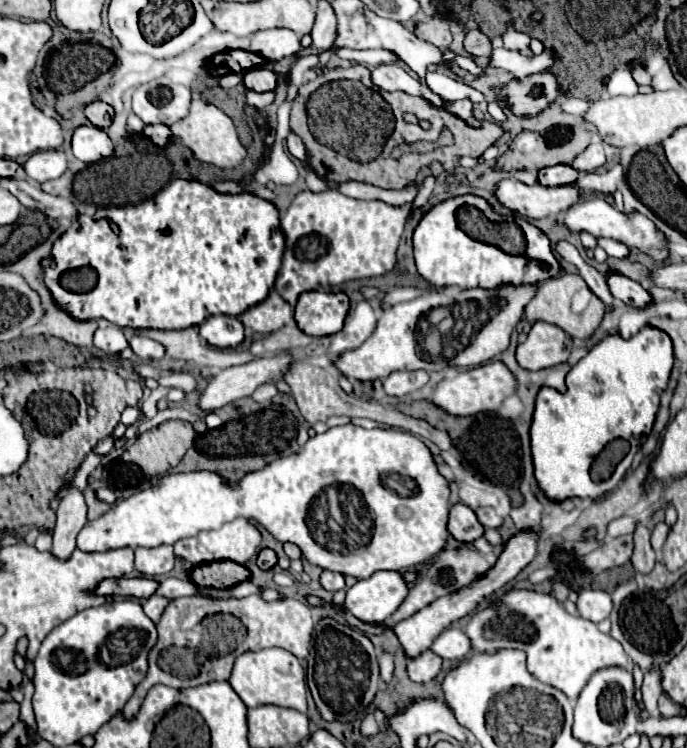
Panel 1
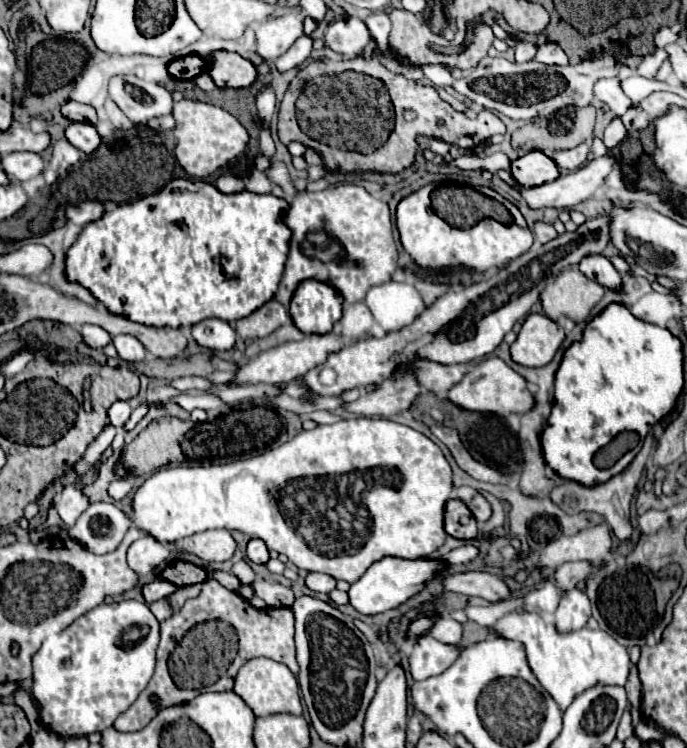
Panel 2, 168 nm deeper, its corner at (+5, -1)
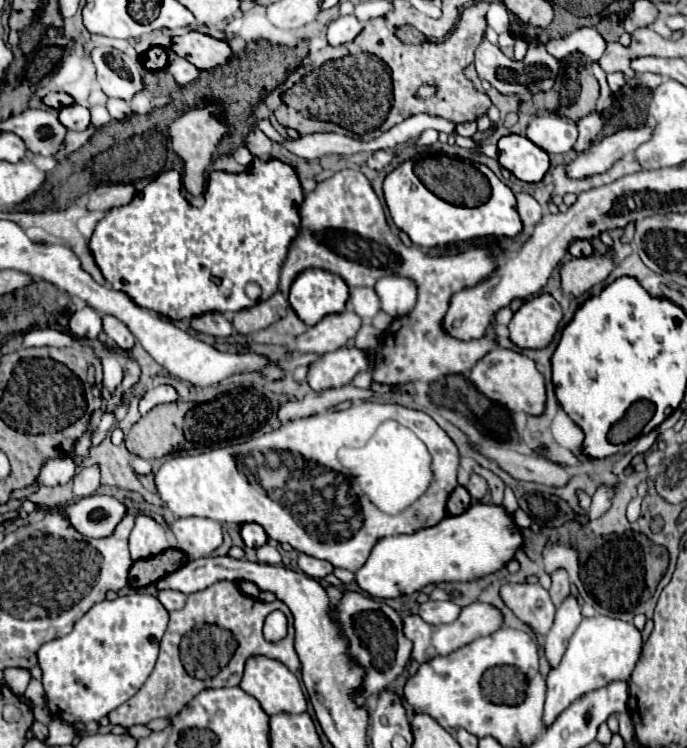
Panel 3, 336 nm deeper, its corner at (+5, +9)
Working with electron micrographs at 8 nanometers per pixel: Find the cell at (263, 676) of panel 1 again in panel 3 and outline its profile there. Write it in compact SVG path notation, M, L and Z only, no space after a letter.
M252 656L246 662L246 670L244 670L244 678L240 682L240 688L244 692L248 692L250 696L254 696L260 706L264 708L266 714L280 714L280 712L288 712L288 714L302 714L308 708L306 696L300 688L298 678L278 660L266 658L266 656Z

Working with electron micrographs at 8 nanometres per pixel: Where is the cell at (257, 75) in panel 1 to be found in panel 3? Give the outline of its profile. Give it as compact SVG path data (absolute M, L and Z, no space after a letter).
M186 32L180 36L172 36L172 44L168 46L168 50L186 58L200 70L222 66L232 56L232 50L224 40L216 40L202 32Z

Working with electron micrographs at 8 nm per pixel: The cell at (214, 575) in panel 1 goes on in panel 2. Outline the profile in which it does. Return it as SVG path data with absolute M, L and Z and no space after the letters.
M174 560L166 570L162 572L162 578L176 584L176 586L192 586L192 584L202 584L208 580L208 570L202 566L196 566L192 562L184 560Z

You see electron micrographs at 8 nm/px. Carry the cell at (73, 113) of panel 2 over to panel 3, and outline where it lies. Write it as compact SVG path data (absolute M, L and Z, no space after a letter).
M50 92L42 98L42 102L50 108L62 108L62 106L70 106L74 100L68 94L60 94L60 92Z

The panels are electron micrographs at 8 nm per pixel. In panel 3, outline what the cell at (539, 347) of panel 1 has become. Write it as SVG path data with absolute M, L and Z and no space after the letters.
M546 292L536 294L514 312L508 328L510 340L520 348L546 348L562 320L560 304Z

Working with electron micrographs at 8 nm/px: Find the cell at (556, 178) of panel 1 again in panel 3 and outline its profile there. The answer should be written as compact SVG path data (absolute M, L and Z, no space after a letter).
M508 134L498 140L498 162L524 182L540 182L550 168L548 154L518 134Z

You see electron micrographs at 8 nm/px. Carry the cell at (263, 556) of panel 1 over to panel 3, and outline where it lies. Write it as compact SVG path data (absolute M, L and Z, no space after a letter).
M254 522L242 524L240 526L240 536L242 536L242 540L248 548L260 548L262 544L268 542L268 536L266 536L264 528L260 524L254 524Z

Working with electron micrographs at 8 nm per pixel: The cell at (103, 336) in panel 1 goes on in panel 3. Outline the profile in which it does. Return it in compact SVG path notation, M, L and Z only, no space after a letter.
M84 306L68 318L68 330L78 338L94 340L102 332L102 316L94 308Z

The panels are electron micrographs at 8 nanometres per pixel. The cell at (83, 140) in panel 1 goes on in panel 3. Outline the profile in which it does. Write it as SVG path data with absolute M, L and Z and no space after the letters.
M70 104L60 108L60 122L68 130L86 130L90 124L90 112L80 104Z

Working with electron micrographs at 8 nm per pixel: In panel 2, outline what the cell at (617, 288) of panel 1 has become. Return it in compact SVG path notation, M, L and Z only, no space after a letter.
M594 254L594 256L582 258L582 262L580 262L580 272L582 272L586 278L590 278L590 280L602 284L606 290L622 292L622 274L620 274L620 272L612 266L612 262L610 262L608 258L604 258L604 256Z

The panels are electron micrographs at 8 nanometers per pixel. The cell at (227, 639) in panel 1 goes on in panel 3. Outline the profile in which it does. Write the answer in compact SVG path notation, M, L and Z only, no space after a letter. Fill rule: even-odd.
M220 580L202 592L190 594L182 610L170 612L170 624L160 642L156 668L148 676L146 684L130 700L126 700L126 704L114 708L108 718L112 724L128 728L132 724L148 724L154 718L178 716L198 692L206 688L238 686L242 680L244 664L250 656L274 658L282 662L290 672L296 672L300 668L300 660L294 652L292 614L280 600L266 604L242 594L236 582ZM272 610L284 610L288 618L288 636L278 644L270 644L262 636L264 618Z

